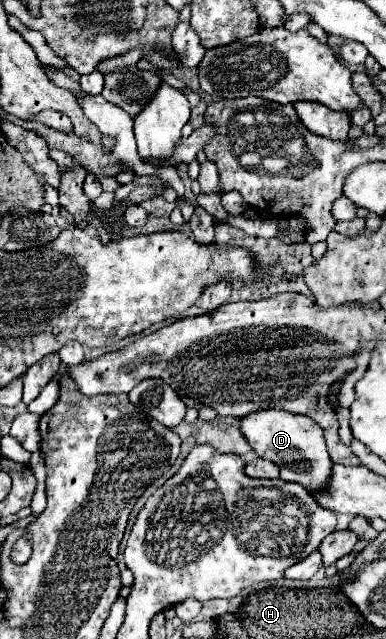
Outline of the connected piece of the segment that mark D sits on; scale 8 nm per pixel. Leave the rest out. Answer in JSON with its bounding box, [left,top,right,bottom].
[239,409,333,489]

